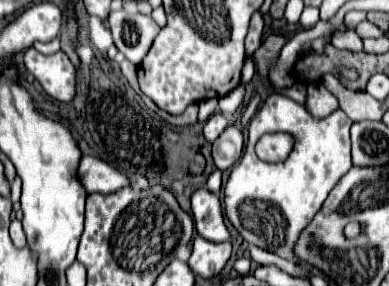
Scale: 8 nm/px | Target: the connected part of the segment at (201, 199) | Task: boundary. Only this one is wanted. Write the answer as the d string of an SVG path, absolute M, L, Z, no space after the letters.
M207 188L197 190L191 196L191 214L193 214L199 236L203 236L211 242L229 240L229 230L225 226L221 200L217 194L209 192Z

